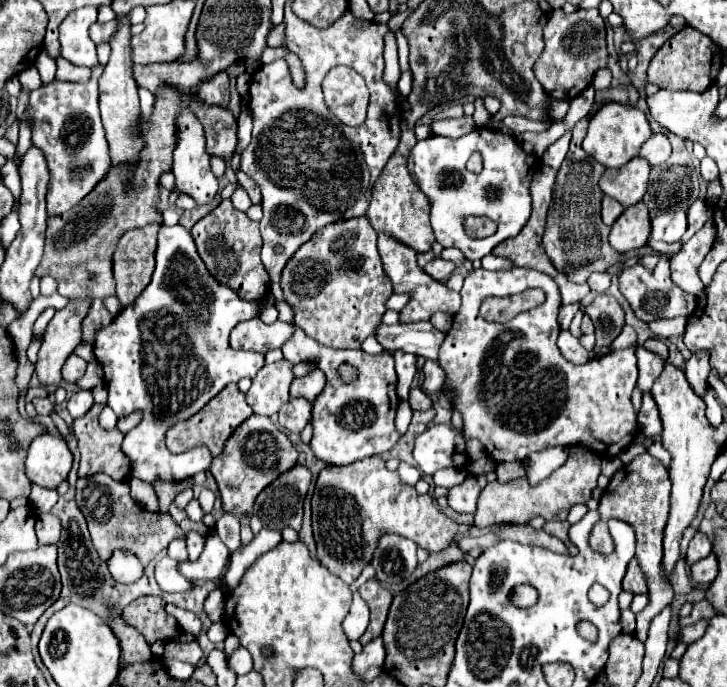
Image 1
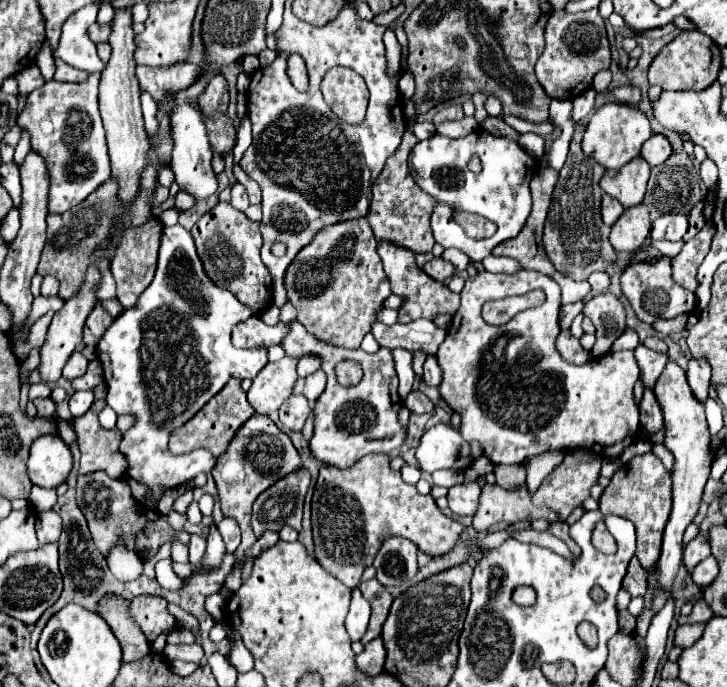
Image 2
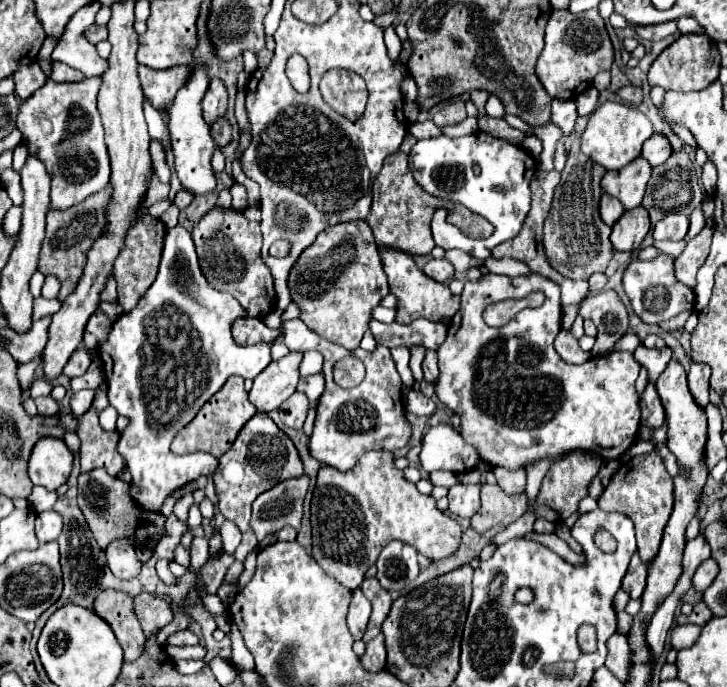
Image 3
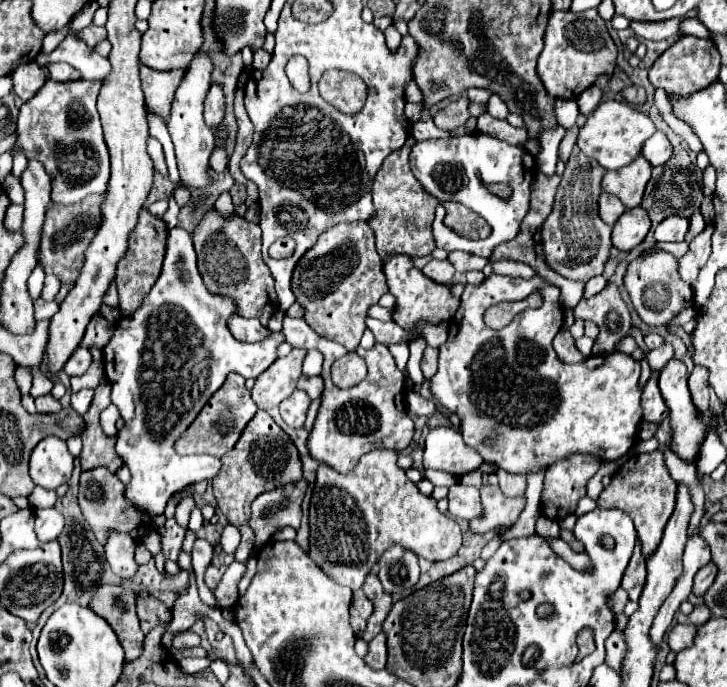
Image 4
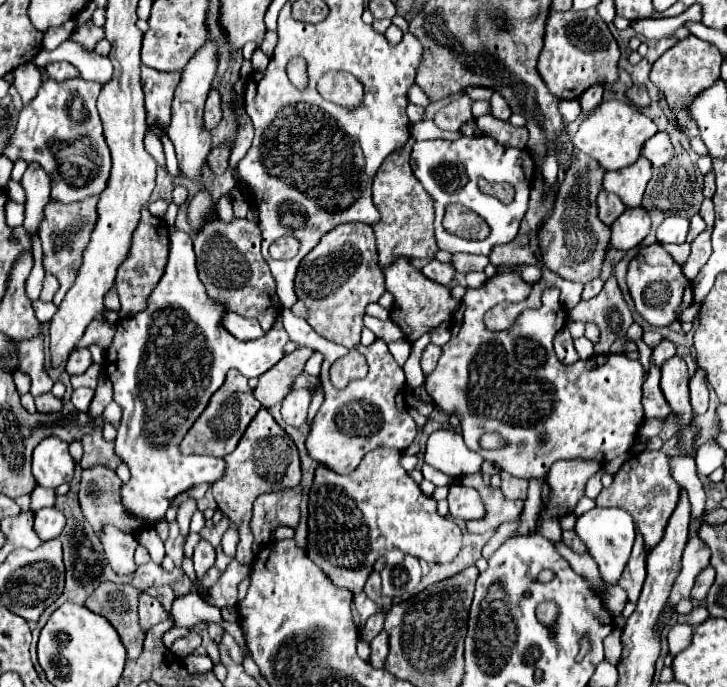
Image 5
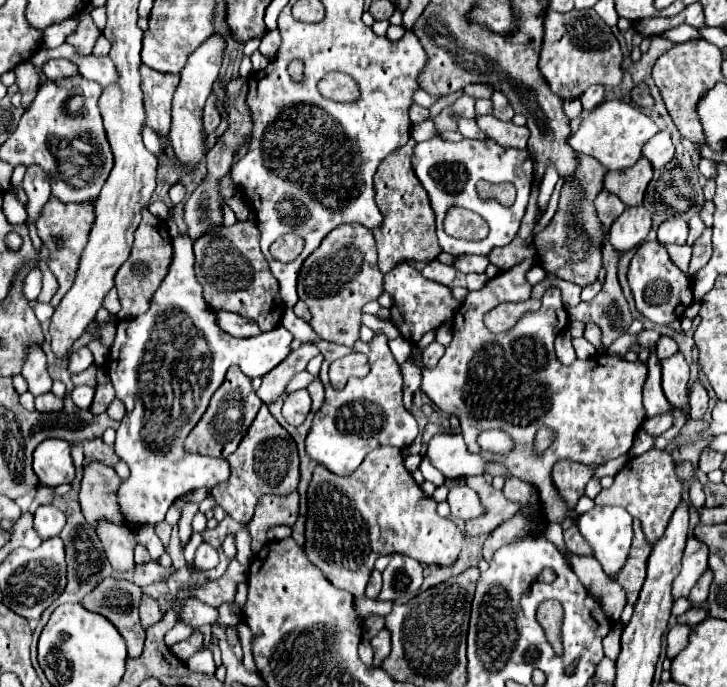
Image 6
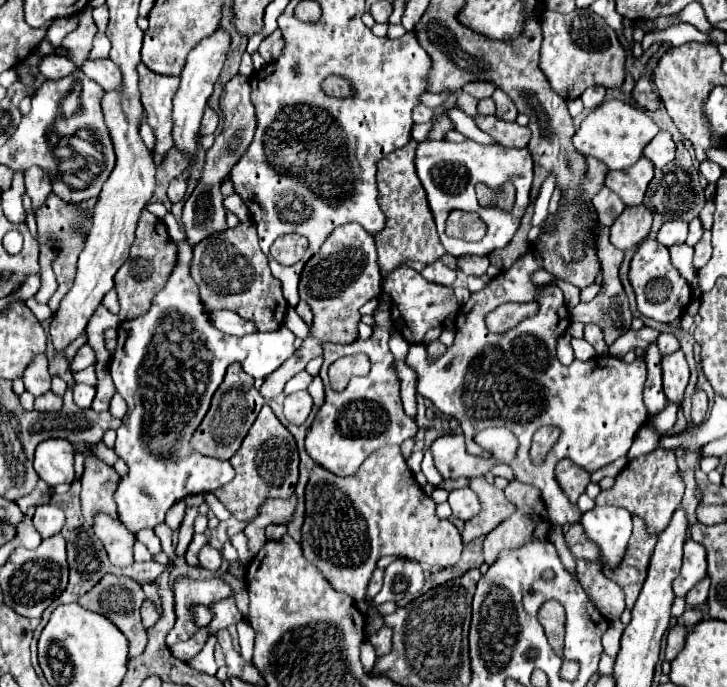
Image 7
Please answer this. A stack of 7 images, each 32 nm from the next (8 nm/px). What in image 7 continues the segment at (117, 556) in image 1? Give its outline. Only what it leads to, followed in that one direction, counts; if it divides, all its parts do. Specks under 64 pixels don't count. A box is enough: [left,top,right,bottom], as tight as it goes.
[94,514,136,568]

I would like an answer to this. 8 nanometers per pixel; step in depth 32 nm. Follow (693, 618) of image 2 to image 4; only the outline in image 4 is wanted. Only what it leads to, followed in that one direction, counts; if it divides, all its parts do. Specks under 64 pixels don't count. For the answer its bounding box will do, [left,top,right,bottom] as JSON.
[677,604,710,626]

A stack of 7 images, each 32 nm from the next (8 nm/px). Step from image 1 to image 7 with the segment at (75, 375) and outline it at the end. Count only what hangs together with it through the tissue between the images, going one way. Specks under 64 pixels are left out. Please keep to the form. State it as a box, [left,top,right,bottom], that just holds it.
[70,344,96,372]

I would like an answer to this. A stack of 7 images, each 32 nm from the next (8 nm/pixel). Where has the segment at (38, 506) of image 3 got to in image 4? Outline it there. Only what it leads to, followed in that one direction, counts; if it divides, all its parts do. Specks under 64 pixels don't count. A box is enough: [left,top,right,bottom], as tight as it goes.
[28,486,56,510]

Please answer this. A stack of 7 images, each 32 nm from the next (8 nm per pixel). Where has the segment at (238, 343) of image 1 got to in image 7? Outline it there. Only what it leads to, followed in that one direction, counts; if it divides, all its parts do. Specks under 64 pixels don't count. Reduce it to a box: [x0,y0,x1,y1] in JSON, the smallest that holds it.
[210,310,258,336]

